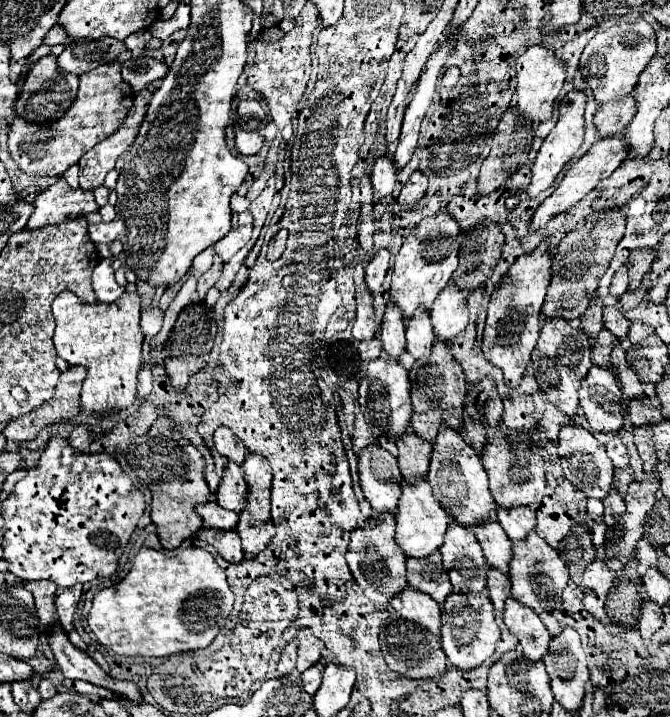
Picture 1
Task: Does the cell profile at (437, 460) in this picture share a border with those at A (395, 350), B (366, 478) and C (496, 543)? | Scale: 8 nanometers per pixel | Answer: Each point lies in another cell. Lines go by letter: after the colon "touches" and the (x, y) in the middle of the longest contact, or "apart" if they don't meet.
A: apart
B: apart
C: touches (483, 521)

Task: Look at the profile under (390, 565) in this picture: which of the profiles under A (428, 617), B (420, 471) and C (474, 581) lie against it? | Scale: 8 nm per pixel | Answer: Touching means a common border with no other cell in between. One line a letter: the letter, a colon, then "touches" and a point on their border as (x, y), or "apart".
A: touches (397, 594)
B: apart
C: apart

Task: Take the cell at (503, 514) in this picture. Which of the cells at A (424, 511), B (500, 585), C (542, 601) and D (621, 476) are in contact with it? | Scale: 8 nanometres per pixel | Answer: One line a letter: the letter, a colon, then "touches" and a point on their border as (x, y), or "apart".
A: apart
B: apart
C: touches (522, 539)
D: apart

